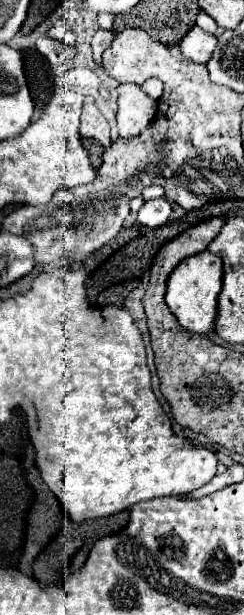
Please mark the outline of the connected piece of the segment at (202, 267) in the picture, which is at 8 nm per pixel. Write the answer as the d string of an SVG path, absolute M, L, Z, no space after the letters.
M202 251L178 263L166 283L166 305L178 323L194 333L206 333L214 327L216 299L222 289L222 259L210 251Z

